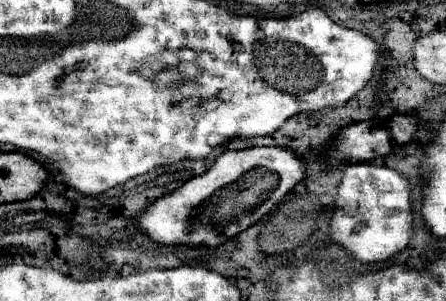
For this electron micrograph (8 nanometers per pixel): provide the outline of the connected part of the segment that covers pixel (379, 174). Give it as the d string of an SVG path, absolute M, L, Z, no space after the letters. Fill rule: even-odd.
M369 163L347 165L337 195L337 211L329 225L335 243L353 253L361 263L385 261L405 249L413 233L409 179L395 169Z

